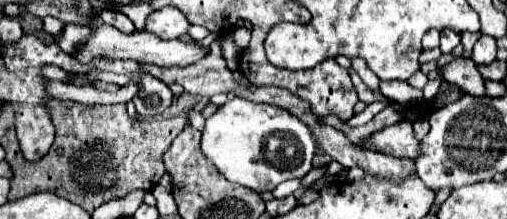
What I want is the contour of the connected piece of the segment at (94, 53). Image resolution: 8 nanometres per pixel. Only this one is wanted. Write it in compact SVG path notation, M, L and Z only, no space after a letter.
M96 24L94 30L92 30L92 38L80 46L78 54L76 54L76 60L80 62L90 62L92 58L98 58L98 56L106 56L106 58L112 58L112 60L136 60L140 64L156 64L156 66L162 66L162 68L170 68L170 66L190 66L190 64L196 64L200 58L204 58L208 54L208 48L206 46L200 46L198 42L190 40L180 40L180 38L174 38L174 40L162 40L158 38L156 34L150 34L150 32L132 32L132 34L124 34L112 26L104 26L104 24Z

